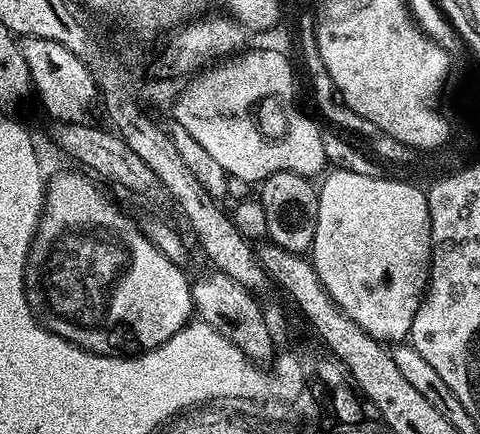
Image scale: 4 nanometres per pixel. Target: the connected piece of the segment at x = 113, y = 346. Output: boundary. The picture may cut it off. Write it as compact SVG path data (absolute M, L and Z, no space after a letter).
M82 171L78 172L80 173L58 173L55 177L49 178L46 187L46 207L42 210L42 218L26 260L26 280L24 282L26 298L40 314L40 320L46 328L51 329L56 335L68 339L72 344L79 345L82 349L109 357L133 355L139 351L155 349L157 345L163 345L165 341L172 339L172 335L176 335L176 331L180 331L184 326L190 324L195 316L194 300L190 294L191 278L182 274L185 273L183 266L172 263L172 259L168 259L165 255L160 255L160 251L153 242L147 239L145 232L141 228L138 230L137 223L132 218L125 217L118 210L117 203L100 186L94 185L95 178L93 176Z

